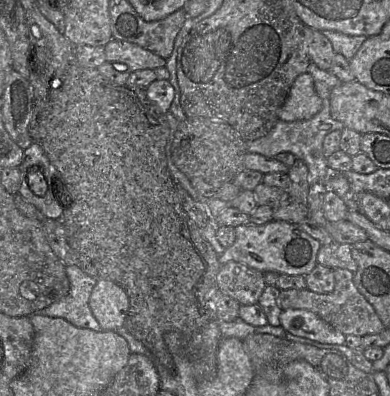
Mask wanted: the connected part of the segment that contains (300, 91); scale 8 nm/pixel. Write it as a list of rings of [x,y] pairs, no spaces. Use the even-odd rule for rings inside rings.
[[[307,72],[295,79],[278,116],[285,122],[309,120],[321,108],[322,100],[316,93],[312,75]]]

